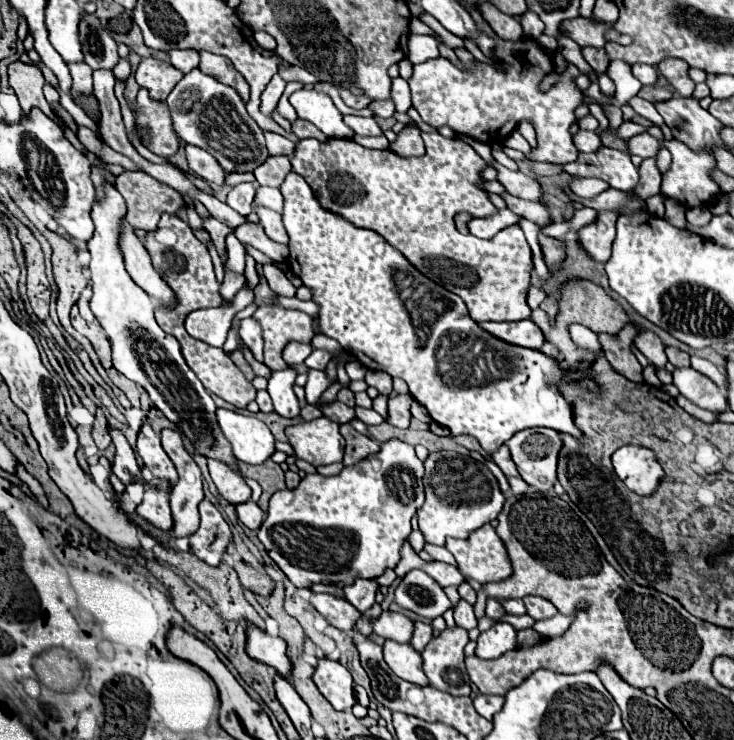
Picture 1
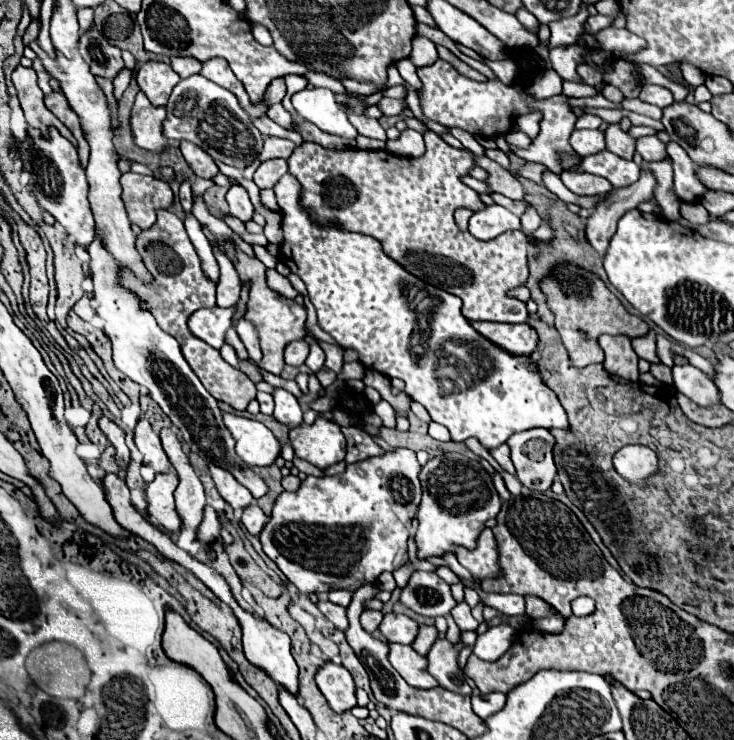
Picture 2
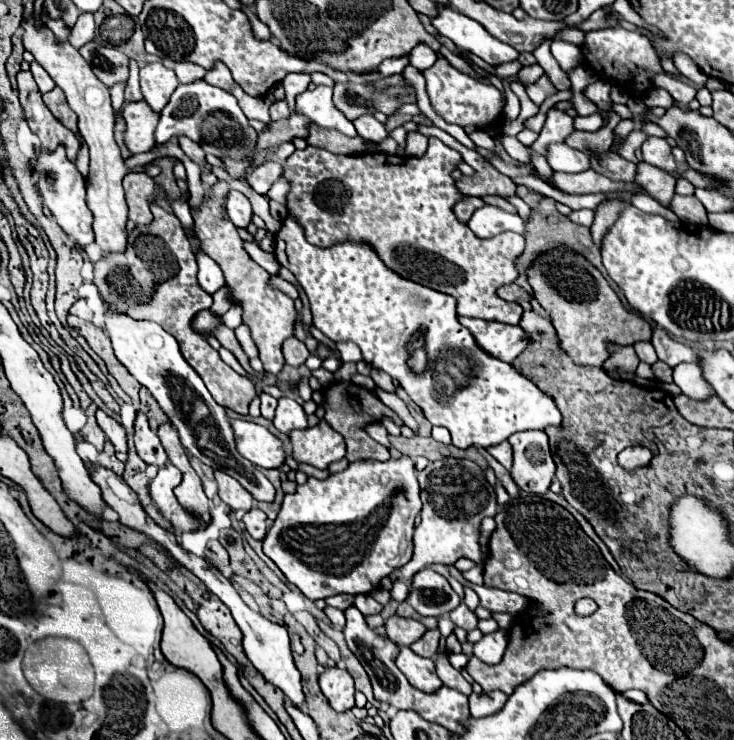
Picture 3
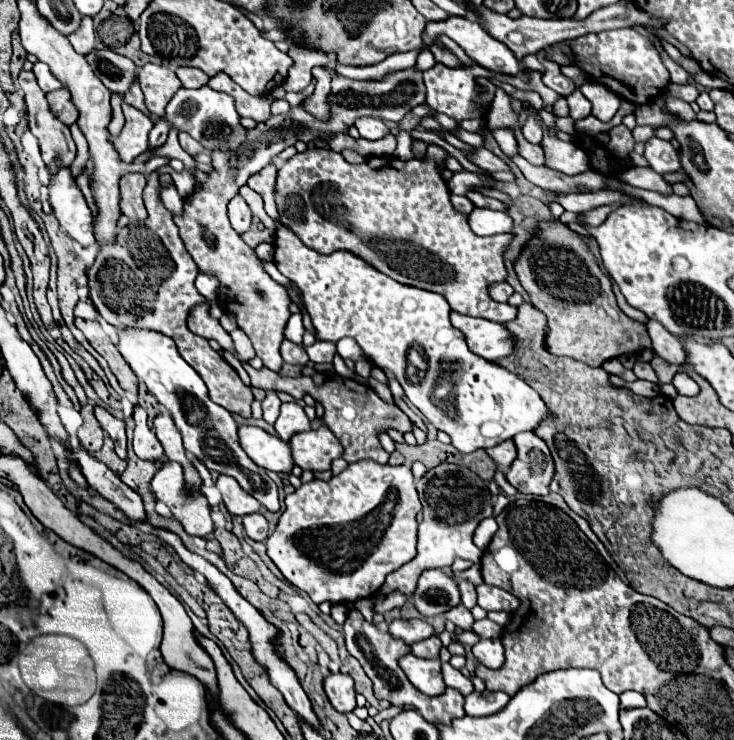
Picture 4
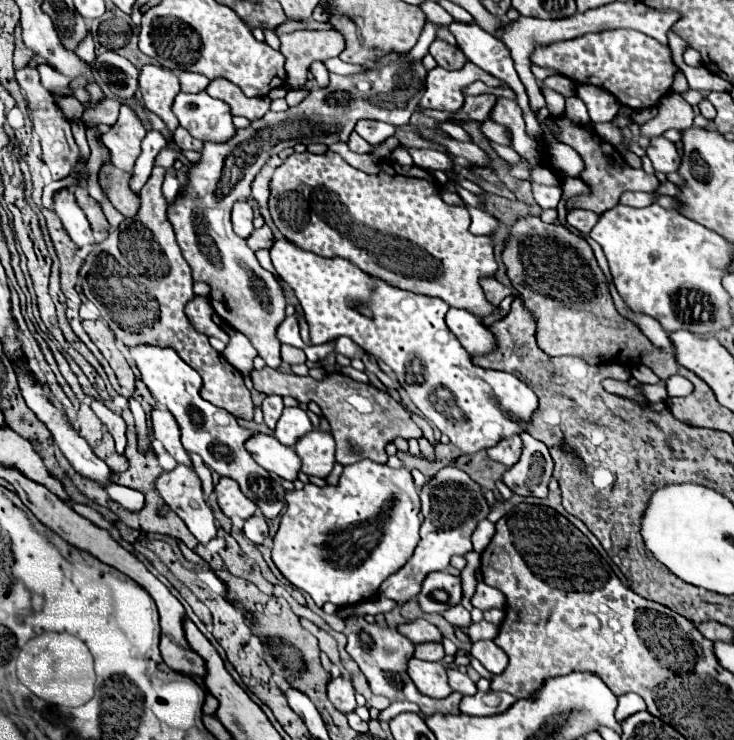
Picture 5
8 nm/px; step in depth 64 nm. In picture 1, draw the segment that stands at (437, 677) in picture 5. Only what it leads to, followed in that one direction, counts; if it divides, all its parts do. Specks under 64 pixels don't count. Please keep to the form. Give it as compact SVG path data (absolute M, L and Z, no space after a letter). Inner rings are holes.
M386 640L384 642L384 660L402 680L416 686L428 686L426 674L422 672L422 656L410 644L400 644Z

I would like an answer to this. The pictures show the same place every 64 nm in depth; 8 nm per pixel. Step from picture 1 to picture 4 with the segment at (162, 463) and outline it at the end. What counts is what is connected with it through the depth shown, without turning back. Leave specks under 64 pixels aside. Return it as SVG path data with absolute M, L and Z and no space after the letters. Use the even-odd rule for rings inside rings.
M134 406L134 422L136 422L136 428L134 428L134 452L144 458L144 460L158 460L164 452L162 452L162 444L158 442L156 434L148 428L146 424L146 410L140 408L140 406Z

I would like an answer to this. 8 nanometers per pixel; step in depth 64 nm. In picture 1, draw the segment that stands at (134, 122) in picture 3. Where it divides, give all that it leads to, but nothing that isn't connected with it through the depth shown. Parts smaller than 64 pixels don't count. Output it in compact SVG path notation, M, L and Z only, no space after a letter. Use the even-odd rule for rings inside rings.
M140 88L138 96L136 96L134 116L136 116L138 128L146 126L146 132L152 132L152 136L146 138L146 140L150 140L150 144L146 146L148 150L152 150L154 154L158 154L162 158L168 158L178 150L180 140L176 138L176 134L172 130L172 120L170 120L166 102L152 100L150 94L144 88Z

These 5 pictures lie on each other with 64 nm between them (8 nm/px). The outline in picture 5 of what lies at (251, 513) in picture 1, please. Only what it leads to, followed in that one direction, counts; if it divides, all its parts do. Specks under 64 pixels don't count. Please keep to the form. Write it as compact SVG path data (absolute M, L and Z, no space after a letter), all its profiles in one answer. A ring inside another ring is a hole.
M252 516L244 524L244 536L254 544L264 544L268 538L268 524L262 516Z

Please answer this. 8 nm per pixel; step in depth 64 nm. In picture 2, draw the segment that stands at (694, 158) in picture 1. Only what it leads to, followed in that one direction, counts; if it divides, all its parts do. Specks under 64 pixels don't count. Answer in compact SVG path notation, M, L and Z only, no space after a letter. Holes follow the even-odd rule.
M676 142L668 144L668 156L672 158L674 166L674 192L680 200L700 200L706 188L694 174L694 162L688 158L682 146Z

